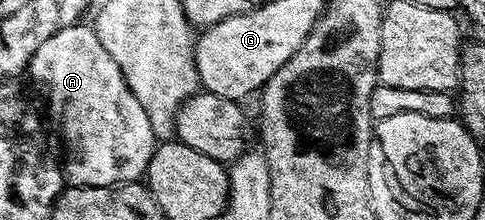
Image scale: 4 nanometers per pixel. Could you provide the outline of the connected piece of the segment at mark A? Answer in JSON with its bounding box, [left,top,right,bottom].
[28,22,156,186]

